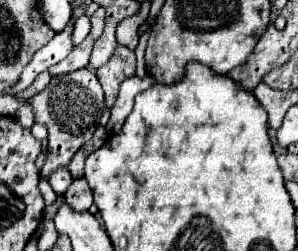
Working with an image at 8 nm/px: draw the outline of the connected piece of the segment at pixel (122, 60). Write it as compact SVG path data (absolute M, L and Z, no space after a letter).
M118 45L116 53L112 59L96 71L96 77L100 79L104 93L106 93L106 107L112 109L116 97L118 97L118 87L124 79L132 77L136 73L136 55L134 51Z

